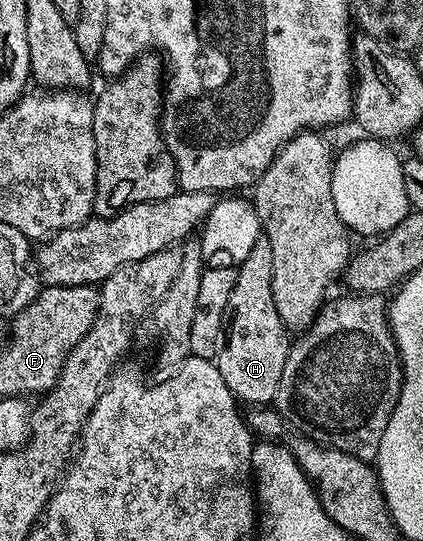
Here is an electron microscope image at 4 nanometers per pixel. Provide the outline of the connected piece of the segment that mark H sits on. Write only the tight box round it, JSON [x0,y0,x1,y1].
[216,237,292,405]

